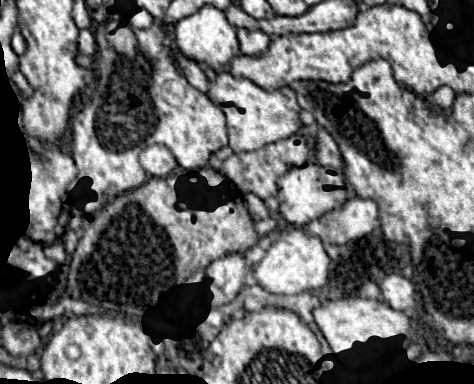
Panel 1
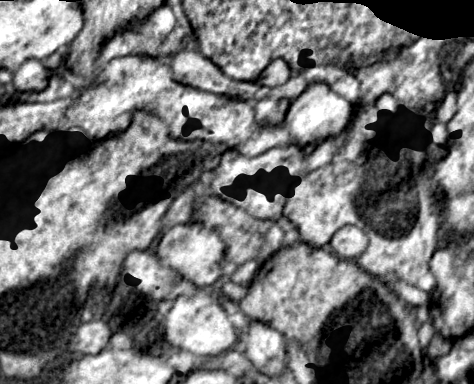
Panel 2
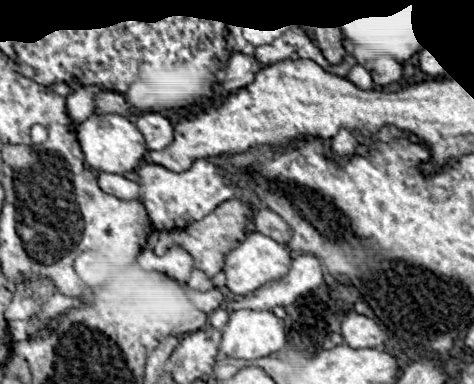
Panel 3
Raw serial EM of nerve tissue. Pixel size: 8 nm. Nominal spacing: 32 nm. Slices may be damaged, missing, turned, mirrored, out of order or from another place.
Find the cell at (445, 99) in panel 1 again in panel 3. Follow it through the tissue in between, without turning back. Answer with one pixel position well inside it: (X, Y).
(345, 145)

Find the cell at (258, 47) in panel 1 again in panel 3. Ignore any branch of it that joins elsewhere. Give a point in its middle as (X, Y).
(158, 132)

